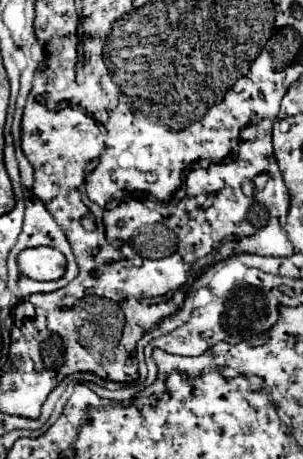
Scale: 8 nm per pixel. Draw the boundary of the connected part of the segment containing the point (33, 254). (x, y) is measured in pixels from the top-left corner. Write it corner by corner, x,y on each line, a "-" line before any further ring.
25,248
17,256
19,270
33,280
59,280
65,274
65,256
57,248

